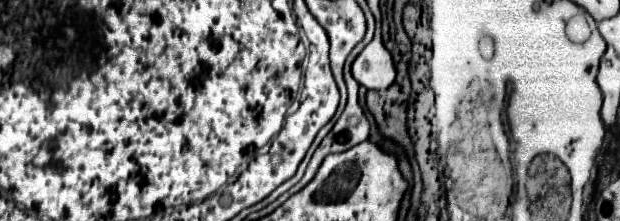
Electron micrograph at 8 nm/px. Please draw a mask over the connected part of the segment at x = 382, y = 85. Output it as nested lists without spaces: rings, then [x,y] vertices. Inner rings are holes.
[[[379,28],[375,32],[375,38],[355,58],[351,72],[353,72],[353,78],[369,90],[385,90],[393,84],[397,70],[389,50],[381,40]]]

